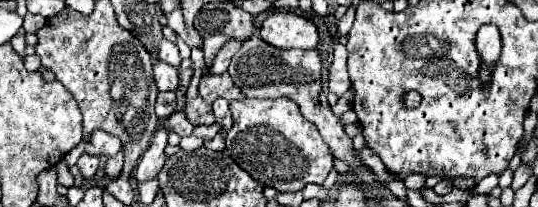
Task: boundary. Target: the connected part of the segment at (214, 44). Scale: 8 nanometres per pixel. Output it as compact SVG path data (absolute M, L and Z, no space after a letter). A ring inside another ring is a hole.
M209 35L209 37L205 37L205 43L203 43L203 53L205 53L205 67L207 65L211 65L211 59L215 57L215 53L223 47L223 43L227 43L229 41L229 37L225 37L225 35Z

